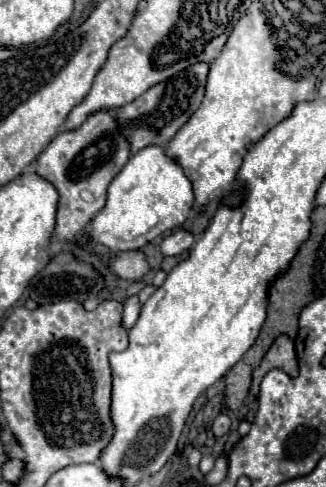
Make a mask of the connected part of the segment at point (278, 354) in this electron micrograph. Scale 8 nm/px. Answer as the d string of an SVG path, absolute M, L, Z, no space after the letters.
M280 335L272 343L272 347L264 355L260 367L254 371L254 375L252 375L252 387L250 387L250 397L256 397L258 395L260 381L262 381L262 377L270 369L282 369L290 377L296 377L298 375L298 363L296 363L296 353L294 353L294 343L292 343L292 339L288 335Z

